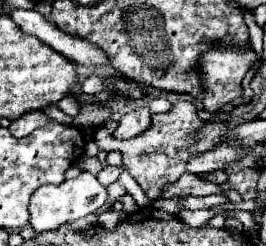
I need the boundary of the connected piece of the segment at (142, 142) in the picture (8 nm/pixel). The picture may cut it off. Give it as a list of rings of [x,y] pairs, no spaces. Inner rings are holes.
[[[178,101],[172,105],[170,111],[154,115],[150,129],[134,139],[128,139],[128,141],[116,139],[108,127],[100,125],[92,133],[92,141],[104,151],[120,151],[124,157],[122,167],[126,167],[126,171],[138,181],[138,185],[142,187],[146,197],[154,201],[162,195],[166,185],[176,183],[180,179],[180,175],[186,173],[186,163],[190,157],[196,157],[198,153],[208,153],[210,149],[216,149],[218,141],[222,141],[222,137],[226,137],[226,133],[230,133],[230,129],[234,129],[234,127],[230,127],[228,123],[202,121],[198,117],[194,103]]]

